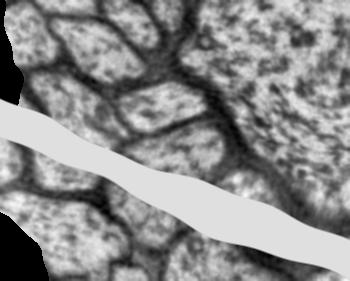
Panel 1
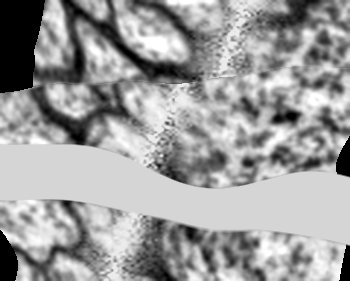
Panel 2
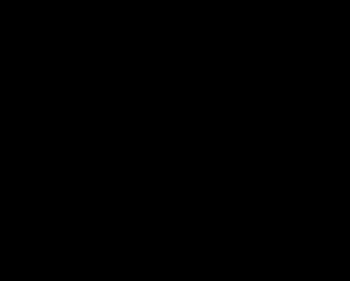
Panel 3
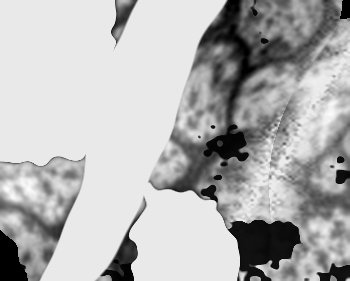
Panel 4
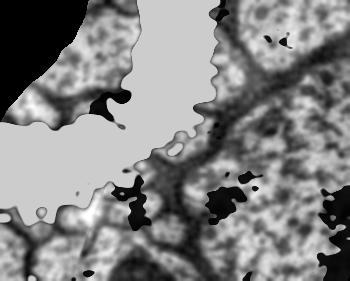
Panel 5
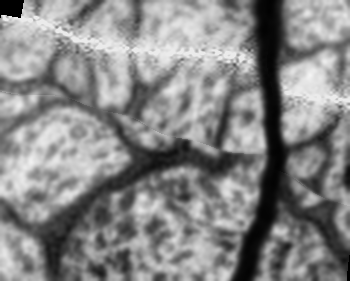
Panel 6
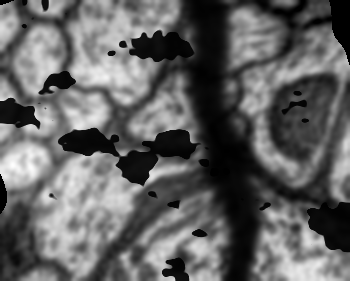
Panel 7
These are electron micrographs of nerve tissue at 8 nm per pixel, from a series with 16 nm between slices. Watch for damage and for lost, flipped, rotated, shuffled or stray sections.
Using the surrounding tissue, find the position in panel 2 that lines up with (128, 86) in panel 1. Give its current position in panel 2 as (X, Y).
(170, 70)

